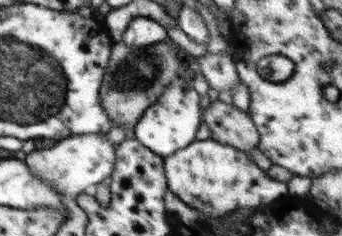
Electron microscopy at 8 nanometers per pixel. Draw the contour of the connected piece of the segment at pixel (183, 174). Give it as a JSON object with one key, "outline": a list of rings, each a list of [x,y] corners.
{"outline":[[[212,139],[196,140],[163,159],[170,192],[208,218],[224,218],[239,208],[255,209],[288,196],[286,182],[270,178],[242,150]]]}

